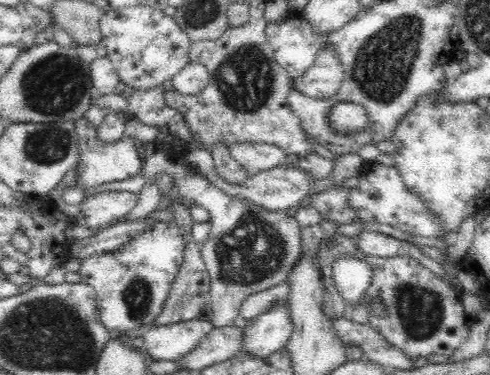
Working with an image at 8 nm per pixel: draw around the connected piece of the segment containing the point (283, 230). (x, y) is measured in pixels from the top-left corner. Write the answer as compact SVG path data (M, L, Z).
M140 141L144 156L140 174L145 184L138 191L138 202L133 210L119 219L119 222L139 220L158 208L162 198L160 187L155 176L168 174L174 183L174 191L178 197L190 199L205 208L210 219L209 238L202 243L201 256L211 279L210 296L214 317L211 323L214 327L225 327L233 324L238 316L242 302L253 293L277 286L286 281L286 277L299 262L303 254L301 246L300 224L286 211L266 210L247 198L230 196L228 192L217 189L208 179L193 167L180 165L168 154L159 149L154 142Z

